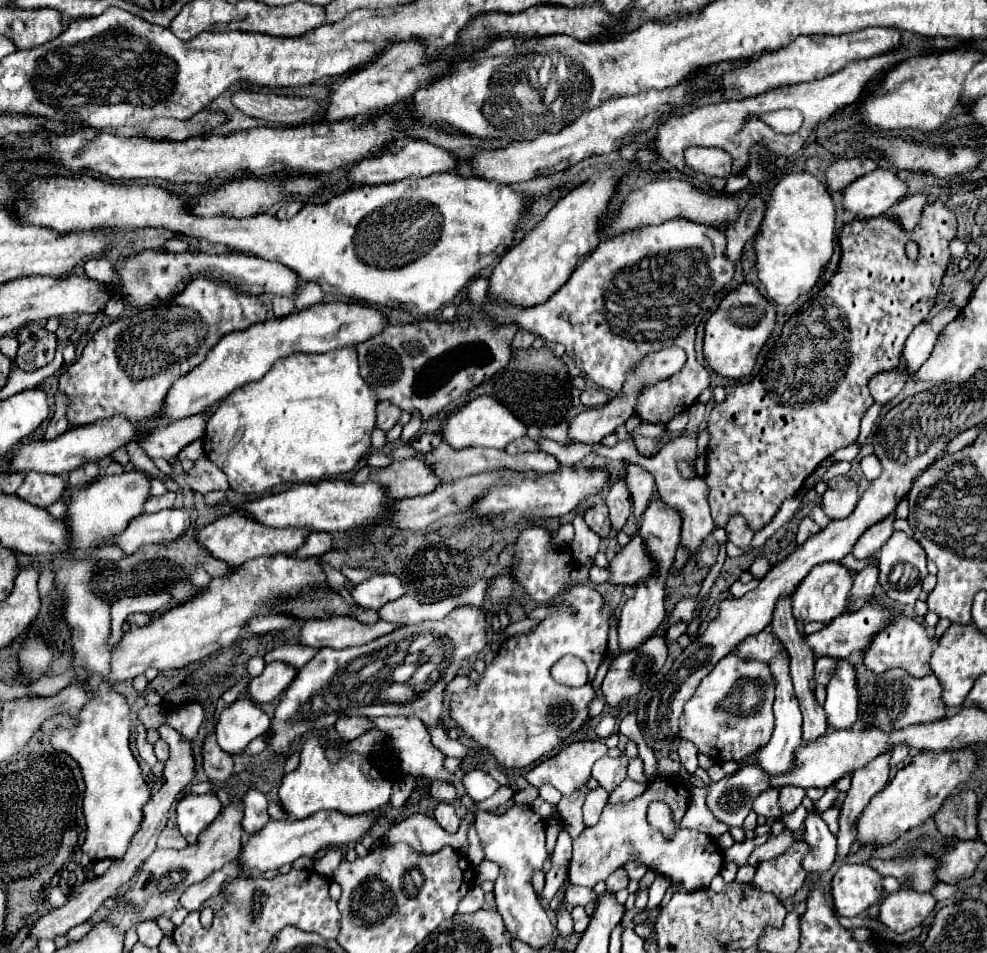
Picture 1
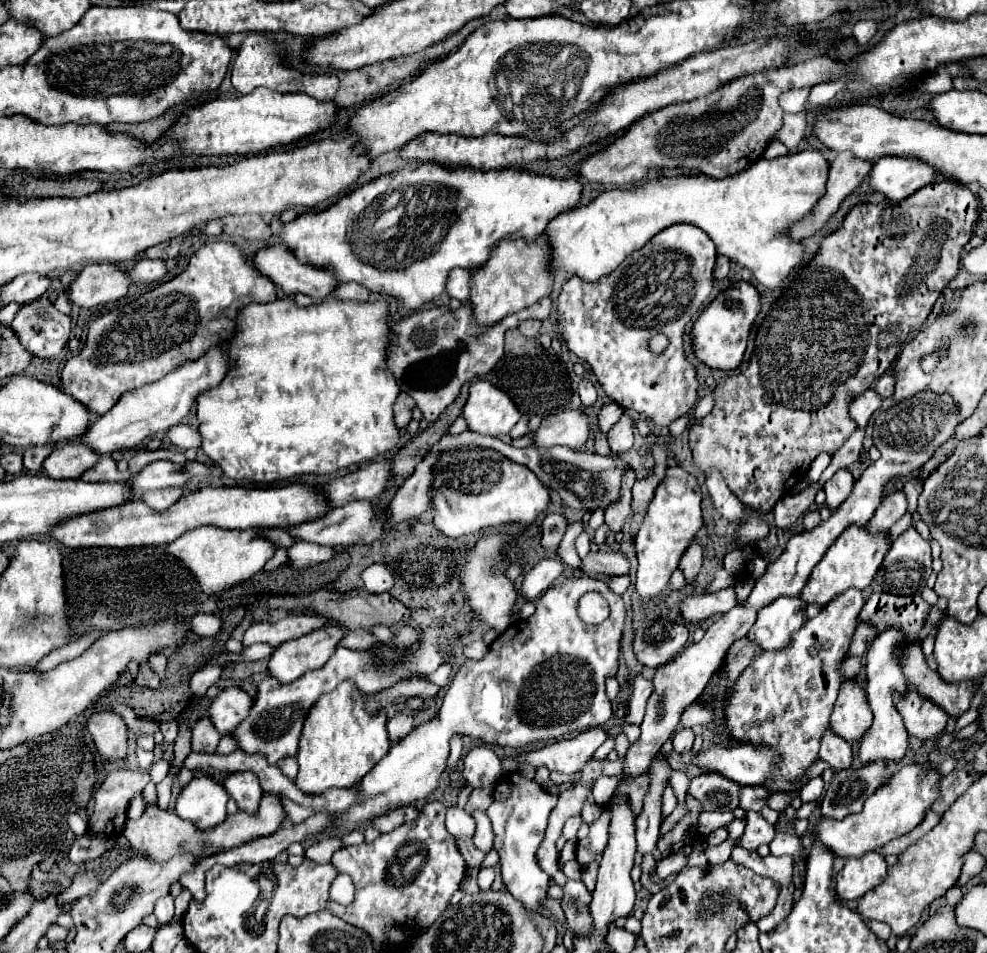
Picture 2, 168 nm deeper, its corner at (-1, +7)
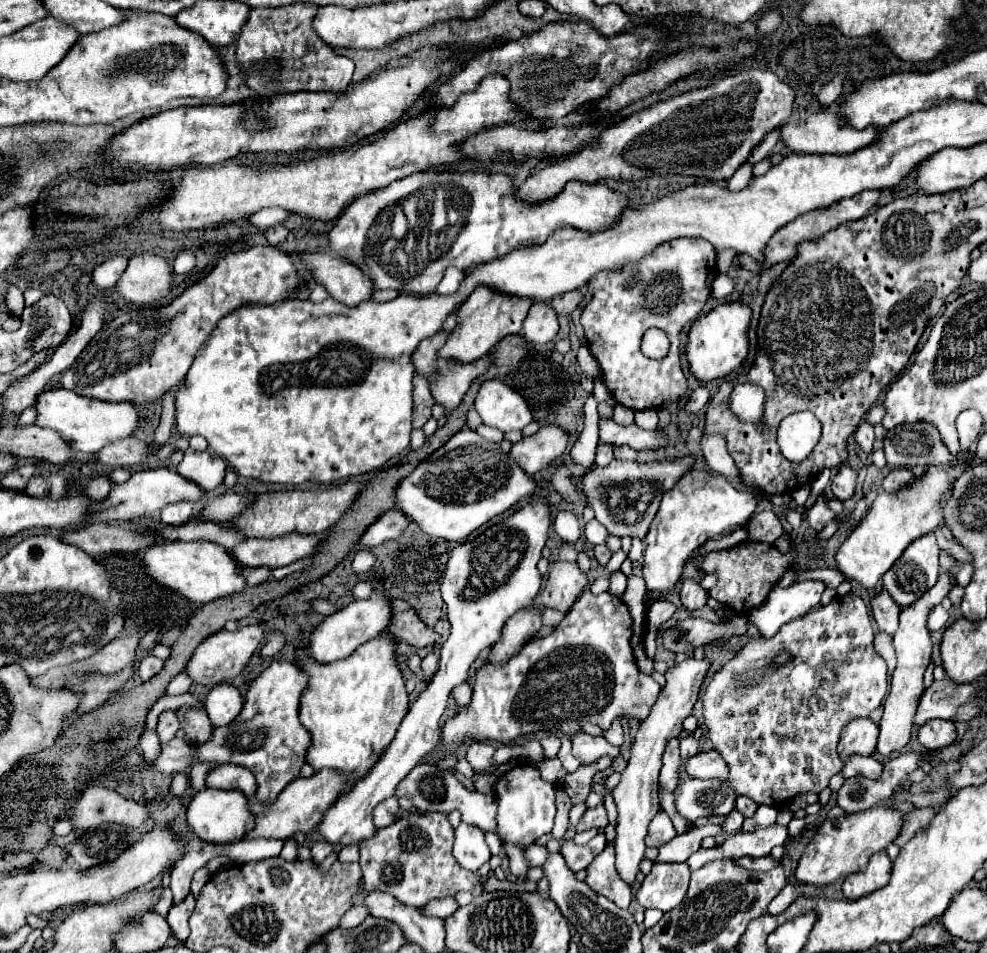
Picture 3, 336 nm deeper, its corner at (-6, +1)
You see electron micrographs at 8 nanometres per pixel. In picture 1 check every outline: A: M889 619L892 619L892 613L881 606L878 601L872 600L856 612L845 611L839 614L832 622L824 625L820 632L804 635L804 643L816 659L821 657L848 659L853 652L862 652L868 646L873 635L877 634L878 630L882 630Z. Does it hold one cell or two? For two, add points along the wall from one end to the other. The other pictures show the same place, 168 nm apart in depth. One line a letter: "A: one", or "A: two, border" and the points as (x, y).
A: one

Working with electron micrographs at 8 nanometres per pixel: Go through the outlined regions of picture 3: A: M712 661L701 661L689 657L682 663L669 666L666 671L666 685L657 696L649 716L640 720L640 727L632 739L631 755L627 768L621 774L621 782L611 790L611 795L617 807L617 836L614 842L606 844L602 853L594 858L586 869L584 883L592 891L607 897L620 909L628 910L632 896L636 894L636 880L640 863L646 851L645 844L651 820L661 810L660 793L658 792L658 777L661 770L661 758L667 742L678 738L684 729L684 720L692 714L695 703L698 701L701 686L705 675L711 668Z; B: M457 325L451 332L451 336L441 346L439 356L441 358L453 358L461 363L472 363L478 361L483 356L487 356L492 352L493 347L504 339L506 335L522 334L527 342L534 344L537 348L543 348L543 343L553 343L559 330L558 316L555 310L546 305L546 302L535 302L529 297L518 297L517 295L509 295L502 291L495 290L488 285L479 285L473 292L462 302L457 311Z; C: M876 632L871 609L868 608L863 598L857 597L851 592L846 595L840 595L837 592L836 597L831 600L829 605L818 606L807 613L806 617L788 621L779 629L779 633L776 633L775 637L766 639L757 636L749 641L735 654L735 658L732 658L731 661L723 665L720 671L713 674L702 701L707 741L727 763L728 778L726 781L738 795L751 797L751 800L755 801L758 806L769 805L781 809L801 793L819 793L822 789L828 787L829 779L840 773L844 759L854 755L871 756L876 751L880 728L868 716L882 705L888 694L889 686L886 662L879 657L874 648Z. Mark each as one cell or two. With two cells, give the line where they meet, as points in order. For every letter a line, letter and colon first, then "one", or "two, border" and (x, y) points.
A: two, border (613, 843), (615, 855), (614, 869), (633, 894)
B: two, border (535, 302), (528, 309), (522, 322), (522, 333)
C: two, border (867, 717), (856, 716), (851, 718), (839, 733), (836, 750), (842, 760)

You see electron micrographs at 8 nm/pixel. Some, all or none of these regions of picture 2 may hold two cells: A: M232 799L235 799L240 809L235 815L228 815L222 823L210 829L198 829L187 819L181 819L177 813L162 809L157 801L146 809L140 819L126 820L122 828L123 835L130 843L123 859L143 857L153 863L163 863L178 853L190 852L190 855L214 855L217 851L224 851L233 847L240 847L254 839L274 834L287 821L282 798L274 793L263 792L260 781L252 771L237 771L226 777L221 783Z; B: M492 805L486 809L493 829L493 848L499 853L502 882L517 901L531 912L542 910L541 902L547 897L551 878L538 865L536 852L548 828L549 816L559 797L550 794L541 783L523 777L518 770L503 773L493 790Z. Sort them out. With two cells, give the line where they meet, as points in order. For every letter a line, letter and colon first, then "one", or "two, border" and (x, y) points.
A: two, border (263, 792), (258, 806), (253, 812), (240, 810)
B: one

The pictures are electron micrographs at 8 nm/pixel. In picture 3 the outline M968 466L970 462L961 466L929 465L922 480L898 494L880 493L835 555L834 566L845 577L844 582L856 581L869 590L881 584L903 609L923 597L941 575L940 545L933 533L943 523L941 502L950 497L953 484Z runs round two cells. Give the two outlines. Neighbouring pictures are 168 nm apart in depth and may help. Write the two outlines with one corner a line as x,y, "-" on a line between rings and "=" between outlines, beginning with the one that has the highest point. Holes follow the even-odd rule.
970,462
961,466
929,465
922,480
916,480
898,494
880,493
865,518
857,524
835,555
834,566
845,577
844,582
853,584
856,581
869,590
881,584
883,575
902,557
911,542
942,526
941,502
950,497
953,484
968,466
=
931,532
911,542
907,549
903,551
902,557
899,557
899,560
895,561
891,569
882,577
881,585
903,609
913,605
915,601
923,597
924,593
927,593
927,590
931,589
935,582
939,580
941,575
938,558
940,545
935,538
934,533

